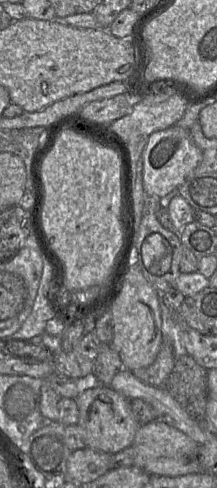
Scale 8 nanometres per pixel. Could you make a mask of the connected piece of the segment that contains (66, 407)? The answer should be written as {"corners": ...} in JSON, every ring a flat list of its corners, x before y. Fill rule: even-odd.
{"corners":[[44,381,41,386,40,412,44,421,59,421,65,426,78,424,79,410,76,400,60,397]]}

